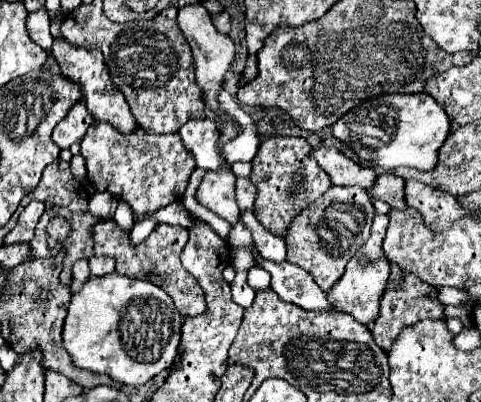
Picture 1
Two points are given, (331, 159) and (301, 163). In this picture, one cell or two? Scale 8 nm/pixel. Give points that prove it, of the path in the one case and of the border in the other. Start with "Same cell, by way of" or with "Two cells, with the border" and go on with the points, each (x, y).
Two cells, with the border (313, 148), (310, 153), (311, 158), (314, 158), (315, 162), (330, 176), (333, 184)

